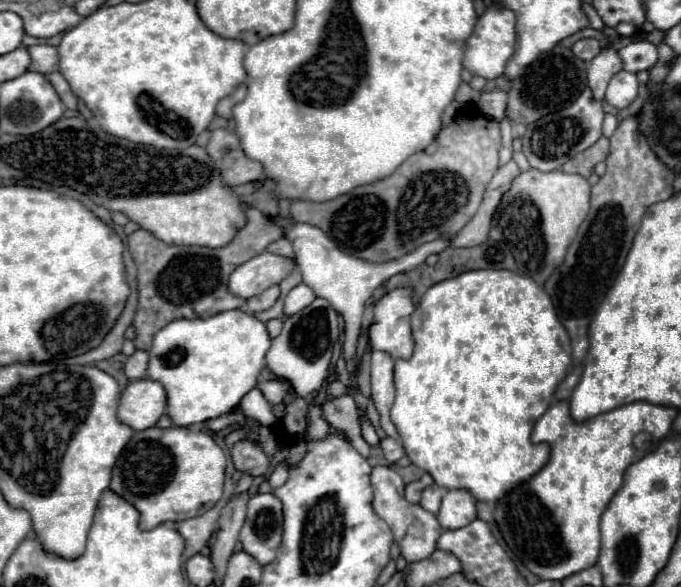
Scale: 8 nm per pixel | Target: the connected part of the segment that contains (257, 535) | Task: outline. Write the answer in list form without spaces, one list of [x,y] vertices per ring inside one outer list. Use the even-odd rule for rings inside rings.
[[[257,494],[247,504],[247,518],[239,540],[243,550],[251,554],[261,566],[275,560],[275,552],[283,534],[283,510],[279,498],[273,494]]]

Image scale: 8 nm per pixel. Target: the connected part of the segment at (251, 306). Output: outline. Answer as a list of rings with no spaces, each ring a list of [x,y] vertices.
[[[271,286],[263,294],[259,294],[255,298],[249,298],[247,300],[247,310],[253,312],[253,314],[269,310],[277,302],[277,298],[279,298],[279,286]]]

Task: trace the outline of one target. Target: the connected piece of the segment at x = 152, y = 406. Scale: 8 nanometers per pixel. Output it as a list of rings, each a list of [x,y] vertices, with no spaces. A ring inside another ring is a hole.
[[[149,378],[133,380],[121,392],[117,418],[133,430],[147,430],[165,414],[165,388]]]

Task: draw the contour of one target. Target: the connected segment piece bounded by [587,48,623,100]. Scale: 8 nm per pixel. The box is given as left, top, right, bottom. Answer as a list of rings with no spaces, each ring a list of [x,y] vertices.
[[[611,48],[601,50],[601,54],[591,60],[589,70],[587,70],[587,80],[589,80],[589,88],[593,90],[593,96],[597,100],[605,98],[605,90],[607,90],[611,78],[621,70],[623,70],[623,62],[617,56],[617,52]]]

